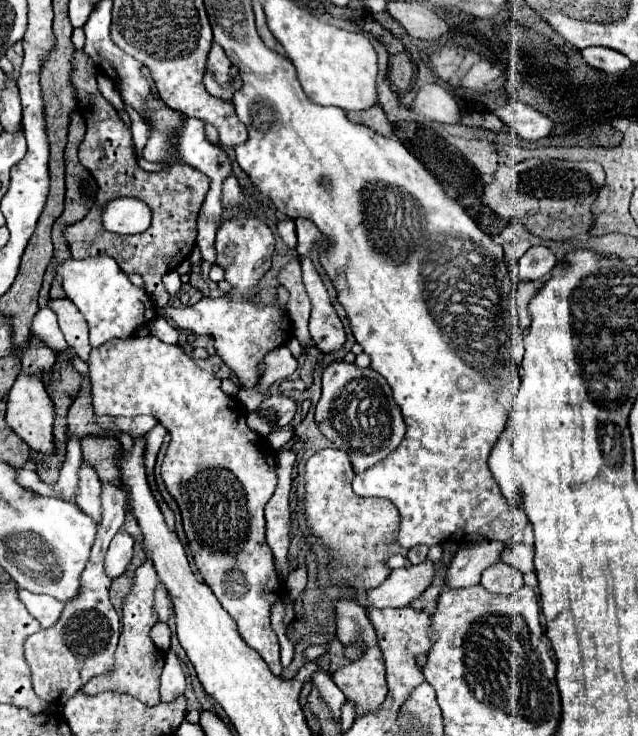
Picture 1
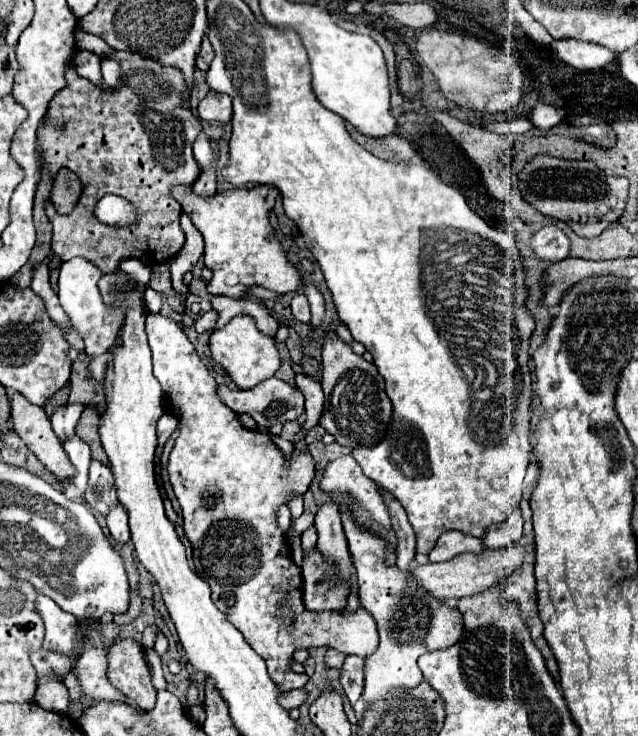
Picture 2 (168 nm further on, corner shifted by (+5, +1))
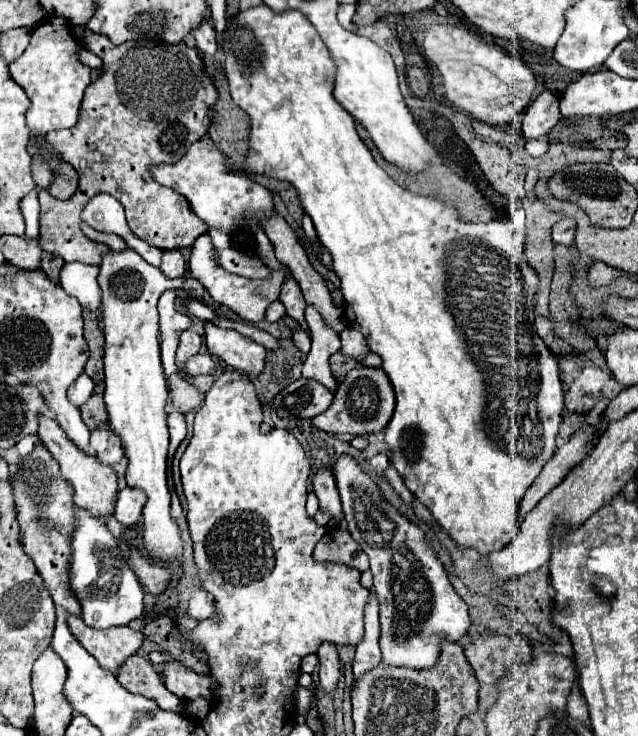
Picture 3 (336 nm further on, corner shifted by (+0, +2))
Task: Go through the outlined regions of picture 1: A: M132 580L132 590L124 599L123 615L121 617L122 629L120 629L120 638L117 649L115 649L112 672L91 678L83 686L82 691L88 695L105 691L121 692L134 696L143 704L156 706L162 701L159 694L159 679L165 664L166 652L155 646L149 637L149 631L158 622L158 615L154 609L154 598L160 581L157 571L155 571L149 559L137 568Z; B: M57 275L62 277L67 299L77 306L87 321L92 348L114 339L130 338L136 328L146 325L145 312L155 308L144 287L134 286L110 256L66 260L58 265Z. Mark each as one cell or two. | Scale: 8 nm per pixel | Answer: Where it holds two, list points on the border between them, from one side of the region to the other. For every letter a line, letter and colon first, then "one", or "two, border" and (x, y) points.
A: one
B: one

